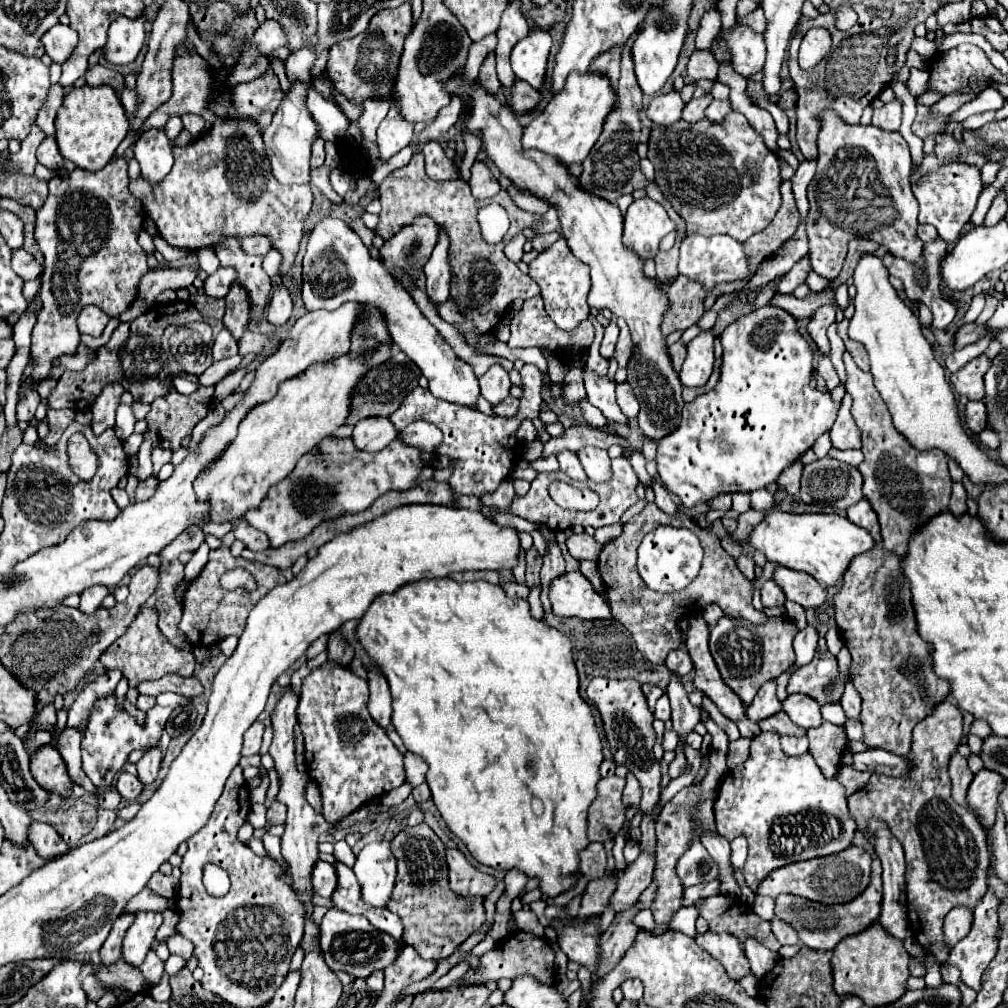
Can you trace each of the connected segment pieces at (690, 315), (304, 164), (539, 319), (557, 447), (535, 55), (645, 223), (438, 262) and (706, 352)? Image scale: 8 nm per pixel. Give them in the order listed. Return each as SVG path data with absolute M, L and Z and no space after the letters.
M677 276L677 280L667 286L663 284L665 292L671 298L671 308L665 314L663 320L663 334L671 334L675 330L687 330L689 326L697 324L699 318L705 314L705 288L701 286L701 282L693 282L691 278L685 276Z
M291 80L293 88L285 96L285 100L279 104L273 122L261 132L265 154L271 162L271 172L281 184L309 184L309 156L311 156L311 144L317 138L317 124L313 116L307 112L303 96L307 94L305 84Z
M535 296L535 298L529 298L523 302L521 310L513 316L511 320L511 338L509 338L509 346L511 348L529 348L529 346L539 346L539 348L549 348L551 352L557 352L559 348L559 354L565 352L565 354L573 354L575 350L581 350L581 348L587 348L591 342L593 342L593 326L591 322L581 322L581 326L577 326L577 330L573 332L565 332L561 328L555 326L555 322L547 316L545 308L543 308L543 298L541 296Z
M577 424L577 426L571 426L569 430L565 430L563 436L551 438L545 444L543 456L547 458L549 454L557 454L561 450L573 450L573 452L577 452L583 446L609 448L611 444L619 444L621 448L625 448L625 452L623 452L625 456L629 456L633 452L633 446L629 444L629 440L623 438L623 436L619 436L617 432L609 432L605 428L599 430L599 428L593 428L589 424Z
M535 30L533 34L517 42L517 46L511 52L511 66L515 76L531 84L535 90L541 90L545 84L551 46L553 40L549 32L541 30Z
M649 196L635 200L625 214L623 244L635 250L643 260L657 254L657 246L663 236L675 230L675 222L665 208Z
M439 230L439 242L433 248L433 254L429 262L425 264L425 294L429 296L429 302L433 306L439 306L449 298L449 280L451 280L451 270L449 270L449 238L445 236L445 230Z
M705 330L689 342L687 358L685 358L683 368L679 372L683 386L699 388L699 386L707 384L707 380L713 372L713 362L715 362L713 340L715 340L713 334L709 330Z

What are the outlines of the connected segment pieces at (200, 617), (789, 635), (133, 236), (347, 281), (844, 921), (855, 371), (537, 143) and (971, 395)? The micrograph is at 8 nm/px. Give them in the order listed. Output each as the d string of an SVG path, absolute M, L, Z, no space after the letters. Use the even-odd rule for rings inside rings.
M223 546L223 548L217 548L217 550L211 550L211 552L209 552L209 562L207 562L207 566L205 566L205 568L203 568L203 572L201 572L201 574L199 574L199 576L197 576L197 578L195 578L195 580L193 580L193 582L191 582L191 584L189 584L189 588L187 588L187 590L185 590L185 594L183 594L183 618L181 618L181 622L179 622L179 630L181 630L181 632L183 632L183 634L185 634L185 636L187 636L187 640L189 640L189 642L191 642L191 646L199 646L199 648L207 648L207 646L213 646L213 644L217 644L217 642L219 642L219 640L223 640L223 638L227 638L227 636L241 636L241 634L243 634L243 628L245 628L245 622L247 622L247 616L249 616L249 612L251 612L251 608L253 608L253 606L255 606L255 604L257 604L257 602L259 602L259 600L261 600L261 598L263 598L263 596L265 596L265 594L267 594L267 592L269 592L269 590L271 590L271 582L273 582L273 588L275 588L275 586L277 586L277 584L279 584L279 582L281 582L281 584L283 584L283 582L285 582L285 576L283 576L283 574L281 574L281 572L279 572L279 570L277 570L277 568L271 568L271 566L267 566L267 564L259 564L259 562L245 562L245 560L243 560L243 558L235 558L235 556L231 556L231 552L229 552L229 548L227 548L227 546ZM239 566L243 566L243 568L245 568L245 570L249 570L249 572L251 572L251 574L253 574L253 576L255 576L255 580L257 580L257 590L255 590L255 592L245 592L245 590L231 590L231 592L225 592L225 590L223 590L223 588L221 588L221 584L219 584L219 578L221 578L221 574L223 574L223 572L227 572L227 570L231 570L231 568L239 568Z
M723 616L711 628L711 654L721 672L721 678L725 680L727 686L733 688L733 692L741 698L745 706L753 702L757 690L765 682L779 678L795 662L793 638L797 632L799 632L797 626L785 616L767 618L765 624L759 626L753 626L743 618Z
M125 156L113 158L103 170L99 172L87 172L81 168L75 168L67 176L55 176L49 180L49 194L47 202L41 210L37 210L37 226L35 226L35 240L45 254L45 266L41 274L41 290L39 298L43 302L43 308L37 314L37 324L31 332L31 352L29 352L29 364L33 362L33 372L29 374L29 388L17 402L17 420L29 422L41 402L37 394L37 384L49 376L53 362L61 356L77 354L79 346L79 330L77 330L77 314L83 306L95 304L103 308L107 314L119 316L123 314L131 302L133 294L137 290L137 282L149 272L147 266L147 254L137 242L137 234L143 228L145 212L141 202L131 194L129 190L129 178L127 178L127 160Z
M323 218L309 234L307 250L303 256L303 302L311 310L337 310L345 302L373 302L385 316L389 334L393 342L407 354L429 380L429 390L433 396L445 402L461 406L477 406L479 382L469 364L457 358L453 348L445 338L429 324L421 314L413 298L405 292L401 284L381 266L379 260L373 260L367 246L361 238L349 228L347 222L337 218Z
M879 858L873 860L873 876L871 876L871 884L867 886L865 894L857 896L857 900L847 902L847 904L837 904L837 906L825 906L825 904L817 904L817 902L809 902L801 896L793 896L793 894L781 894L781 898L775 900L775 916L789 922L797 934L803 946L813 948L813 950L833 950L833 946L837 946L837 942L841 942L841 938L847 938L849 934L857 934L861 930L865 930L865 926L871 926L873 922L877 922L879 914L881 914L881 862Z
M849 352L843 356L845 366L847 366L847 394L853 398L853 408L851 414L861 430L861 440L863 440L863 454L865 460L857 466L859 472L863 474L863 494L871 502L873 510L879 516L879 526L881 526L881 538L883 538L883 548L905 558L907 556L907 544L909 538L929 522L935 514L941 514L947 510L949 498L951 498L951 476L947 468L947 458L941 456L941 470L935 476L919 474L915 458L919 452L893 428L889 410L881 396L877 394L877 388L873 386L871 374L865 374L859 370L849 358Z
M587 70L585 74L569 74L565 88L553 96L547 104L545 112L533 118L523 132L523 148L525 150L539 150L551 156L561 158L567 166L573 162L583 162L589 150L595 146L597 138L601 136L605 118L617 108L617 94L605 74L597 74Z
M985 354L977 356L971 360L967 366L963 366L959 372L951 374L951 384L957 394L967 396L969 400L983 400L985 390L983 390L983 376L989 370L991 362Z

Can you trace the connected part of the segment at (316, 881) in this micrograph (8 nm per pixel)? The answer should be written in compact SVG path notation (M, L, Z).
M319 860L315 864L315 868L313 868L311 882L313 882L315 894L329 898L333 894L333 890L337 888L337 872L335 872L335 866Z

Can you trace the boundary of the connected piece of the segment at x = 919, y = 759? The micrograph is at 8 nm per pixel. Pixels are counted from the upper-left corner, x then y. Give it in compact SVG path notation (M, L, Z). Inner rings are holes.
M945 700L943 704L939 704L923 722L919 722L915 728L913 728L913 744L911 744L911 750L909 750L909 754L907 754L907 758L909 758L909 762L913 762L913 770L909 770L909 778L889 778L889 776L883 776L883 774L875 774L875 776L871 776L869 778L869 782L867 782L867 786L865 788L861 788L859 792L855 792L853 796L849 796L849 812L851 812L851 816L857 820L857 828L859 828L859 832L863 832L865 836L867 836L867 832L865 832L865 828L867 828L867 820L871 818L871 816L875 816L875 818L881 818L881 820L885 820L887 824L889 824L889 830L893 832L893 836L903 844L903 850L905 850L905 862L907 862L907 872L905 872L905 882L907 882L907 902L909 902L909 922L911 922L911 930L913 930L913 938L915 938L915 942L921 946L921 948L925 948L925 952L927 954L931 954L939 964L943 964L945 962L945 958L949 958L949 946L943 942L943 920L945 920L945 916L947 916L947 912L953 908L953 906L959 906L959 904L963 904L963 906L975 906L979 900L981 900L981 896L985 894L985 890L987 890L987 866L989 866L989 854L987 854L987 840L985 840L985 830L981 828L981 824L977 822L977 818L969 812L969 810L965 810L963 806L957 806L957 802L953 802L953 798L951 798L951 778L949 778L949 774L947 774L947 770L949 770L949 758L951 758L951 752L953 750L957 750L957 746L959 746L959 742L961 742L961 734L963 734L963 716L961 716L961 712L959 712L959 708L955 706L955 704L951 704L949 700Z

